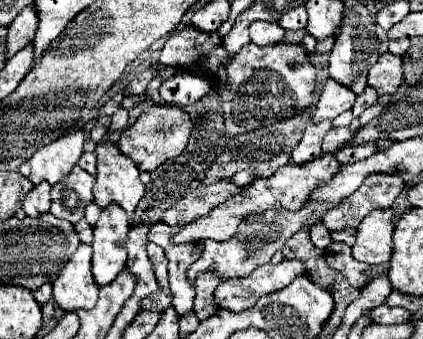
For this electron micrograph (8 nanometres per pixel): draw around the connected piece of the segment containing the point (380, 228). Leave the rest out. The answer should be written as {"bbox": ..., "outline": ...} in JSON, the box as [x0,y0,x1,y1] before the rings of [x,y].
{"bbox":[353,209,393,265],"outline":[[[375,209],[357,227],[357,243],[353,245],[353,257],[357,261],[379,265],[391,259],[393,253],[393,209]]]}

